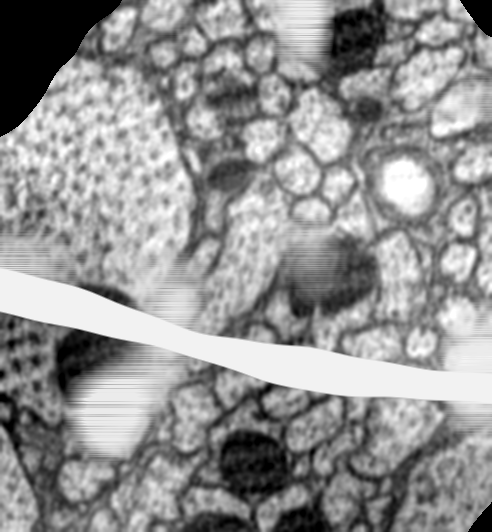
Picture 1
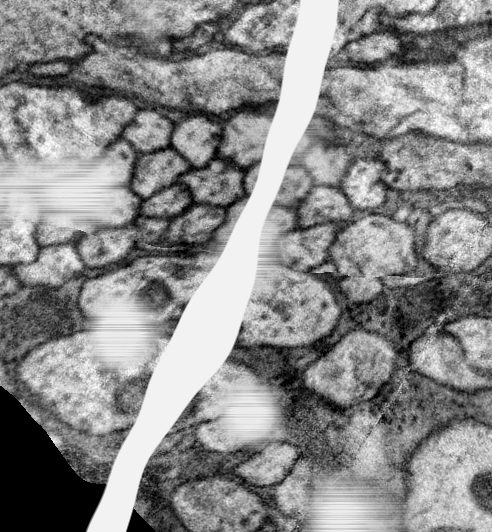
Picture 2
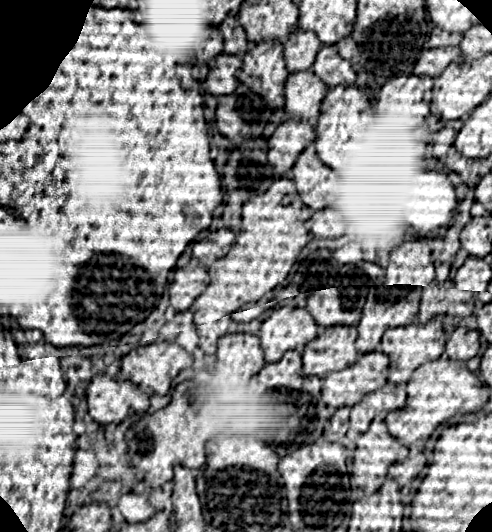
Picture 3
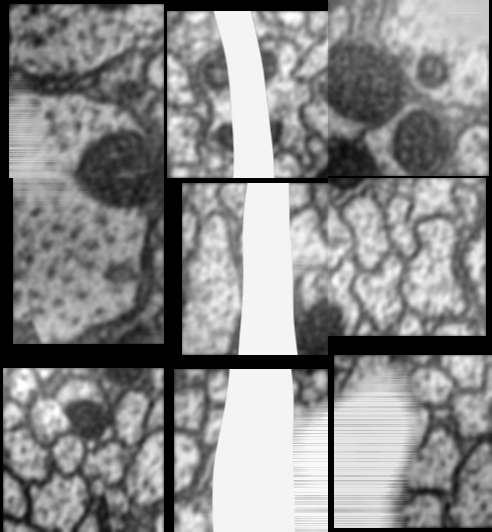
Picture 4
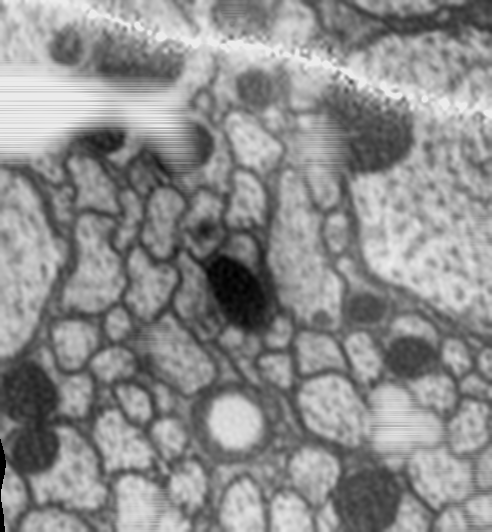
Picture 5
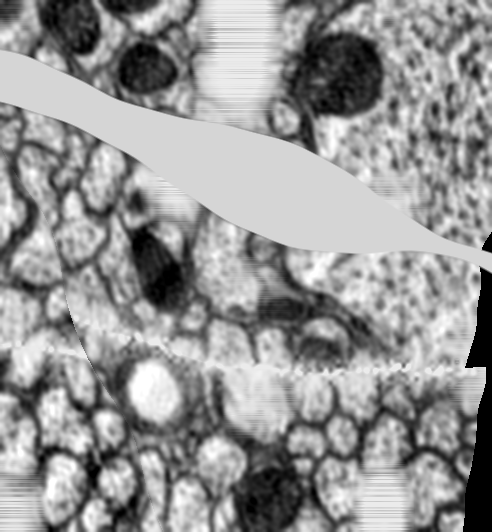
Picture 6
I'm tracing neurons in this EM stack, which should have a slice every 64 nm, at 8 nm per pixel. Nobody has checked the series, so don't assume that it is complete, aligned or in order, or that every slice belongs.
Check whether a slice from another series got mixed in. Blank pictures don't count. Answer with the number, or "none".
2

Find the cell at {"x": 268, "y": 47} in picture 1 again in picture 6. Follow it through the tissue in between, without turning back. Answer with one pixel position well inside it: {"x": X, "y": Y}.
{"x": 337, "y": 429}

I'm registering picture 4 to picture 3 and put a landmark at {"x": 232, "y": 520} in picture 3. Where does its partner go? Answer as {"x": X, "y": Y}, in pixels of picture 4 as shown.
{"x": 361, "y": 63}

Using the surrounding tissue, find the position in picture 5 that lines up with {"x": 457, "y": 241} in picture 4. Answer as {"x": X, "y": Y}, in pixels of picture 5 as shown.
{"x": 71, "y": 239}

